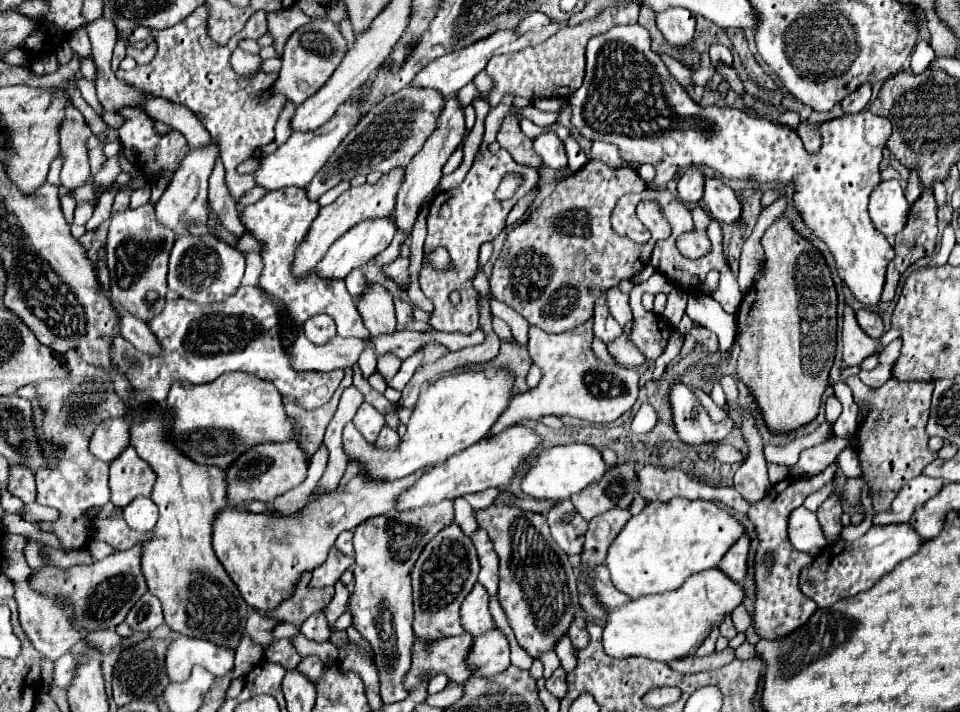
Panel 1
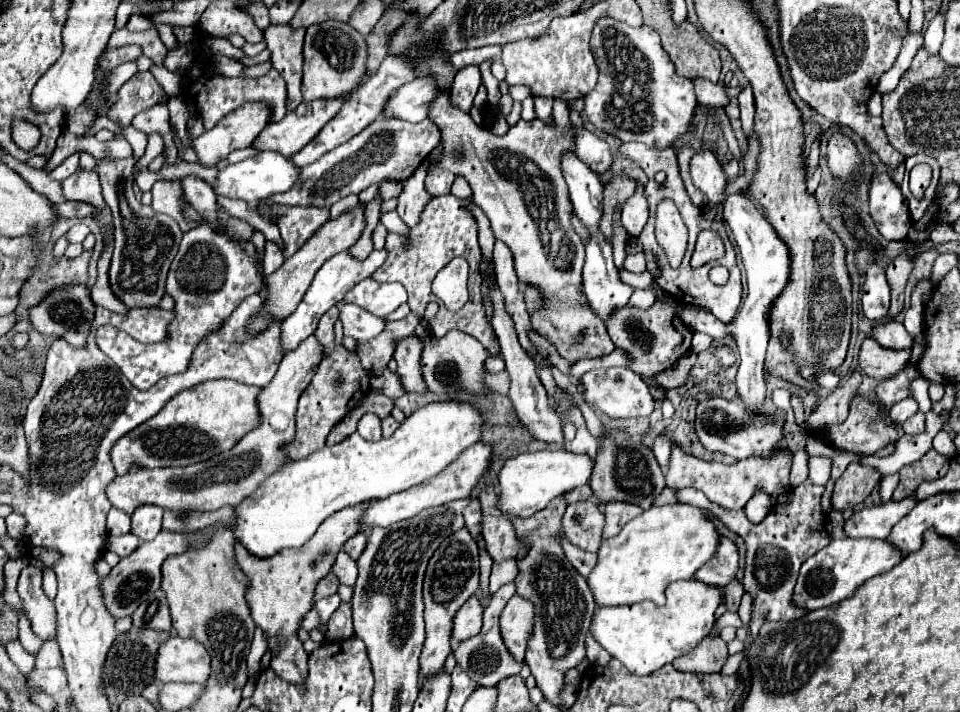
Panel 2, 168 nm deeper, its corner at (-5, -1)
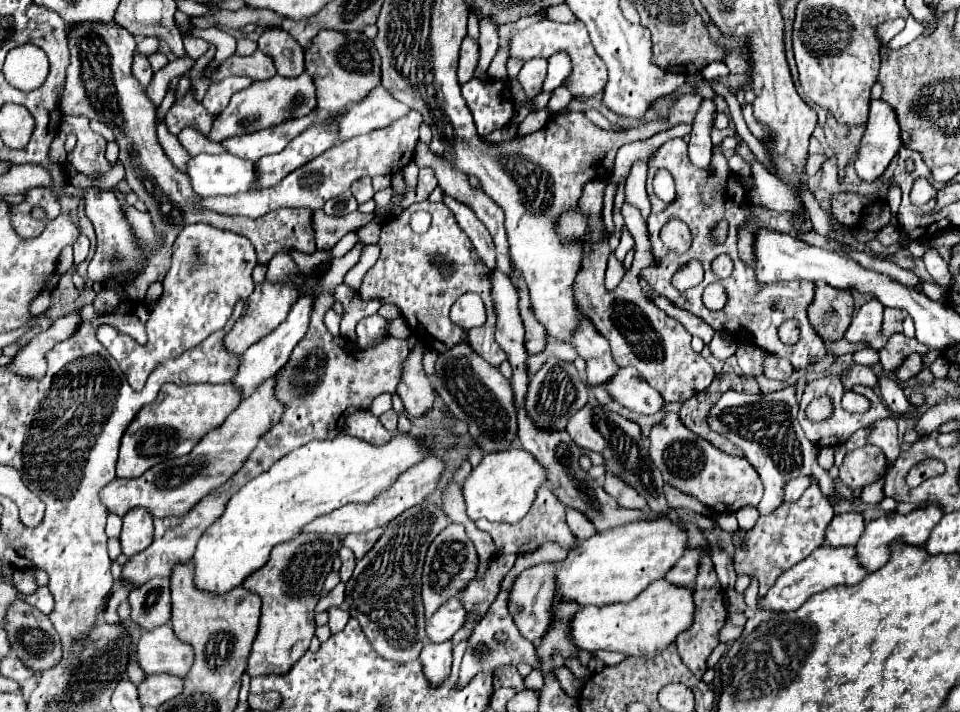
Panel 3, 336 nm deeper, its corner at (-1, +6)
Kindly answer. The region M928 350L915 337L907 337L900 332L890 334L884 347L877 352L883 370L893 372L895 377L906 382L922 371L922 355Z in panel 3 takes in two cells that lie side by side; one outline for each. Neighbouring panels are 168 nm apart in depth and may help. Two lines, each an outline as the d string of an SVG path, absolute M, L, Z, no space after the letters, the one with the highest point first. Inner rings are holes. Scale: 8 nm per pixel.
M900 332L890 334L884 347L877 352L880 354L879 363L883 370L894 372L910 354L916 352L922 356L928 350L929 348L919 343L915 337L907 337L903 332Z
M914 352L906 357L905 361L894 370L893 374L898 379L906 382L914 375L917 375L923 369L923 359L918 353Z

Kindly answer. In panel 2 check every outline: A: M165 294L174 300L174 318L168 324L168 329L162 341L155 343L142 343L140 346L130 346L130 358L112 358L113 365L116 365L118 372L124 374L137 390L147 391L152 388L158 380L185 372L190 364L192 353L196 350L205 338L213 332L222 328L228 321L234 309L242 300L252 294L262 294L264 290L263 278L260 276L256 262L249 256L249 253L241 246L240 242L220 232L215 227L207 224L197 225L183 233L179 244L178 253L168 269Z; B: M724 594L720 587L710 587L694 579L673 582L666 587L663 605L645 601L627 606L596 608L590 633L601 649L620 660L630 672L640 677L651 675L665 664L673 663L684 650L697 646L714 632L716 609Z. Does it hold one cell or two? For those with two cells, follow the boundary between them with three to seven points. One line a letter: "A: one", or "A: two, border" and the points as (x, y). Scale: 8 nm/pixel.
A: one
B: one

